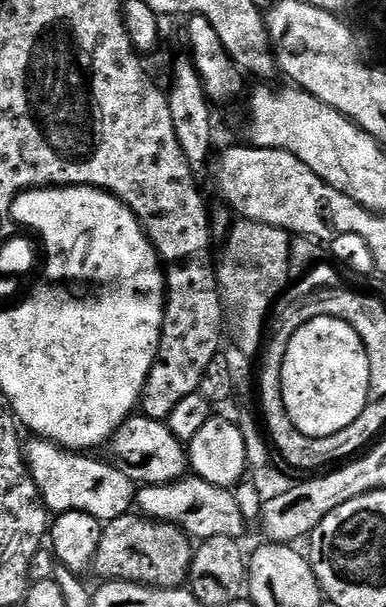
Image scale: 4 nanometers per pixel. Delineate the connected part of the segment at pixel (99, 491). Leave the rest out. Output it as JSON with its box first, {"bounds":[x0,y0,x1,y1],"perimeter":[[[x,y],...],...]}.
{"bounds":[27,437,137,524],"perimeter":[[[38,437],[38,442],[28,443],[27,461],[33,479],[45,499],[45,505],[57,514],[69,510],[83,510],[103,524],[130,513],[136,501],[137,486],[132,475],[112,461],[100,462],[89,452],[78,452],[59,446],[56,442]]]}

